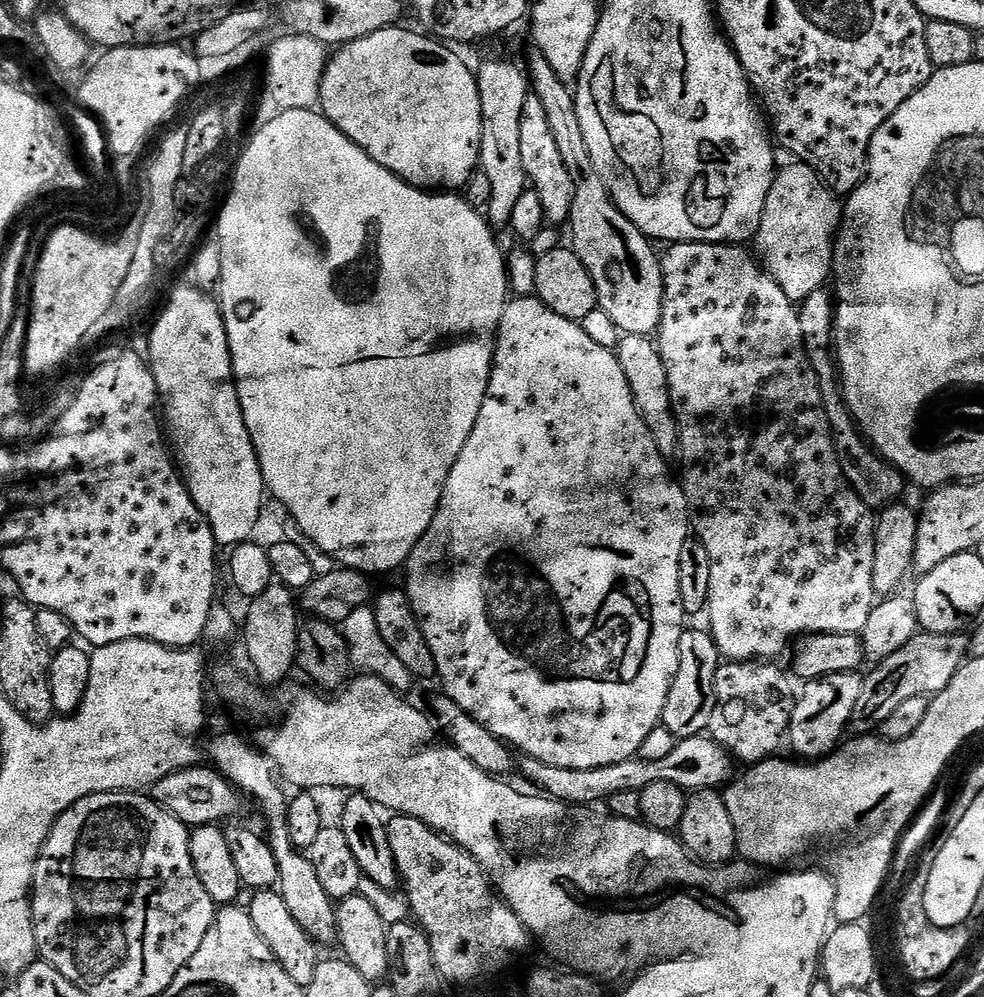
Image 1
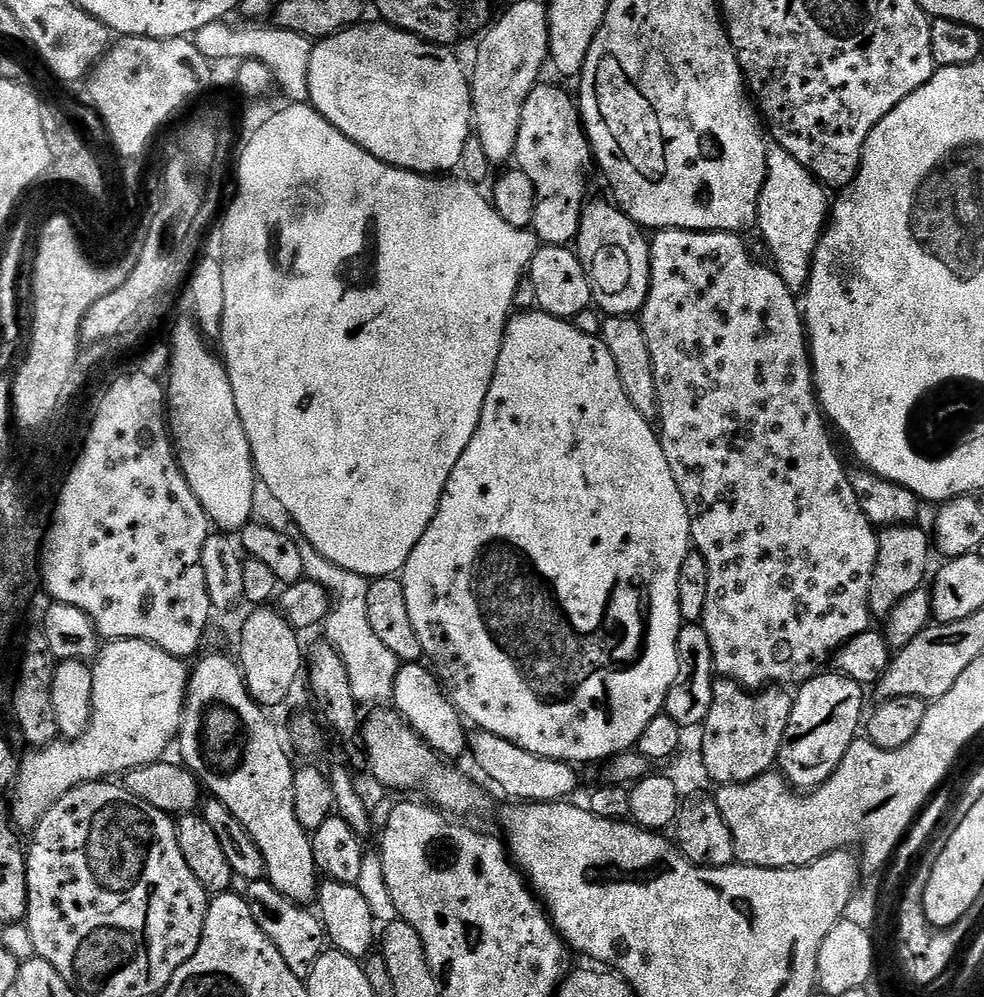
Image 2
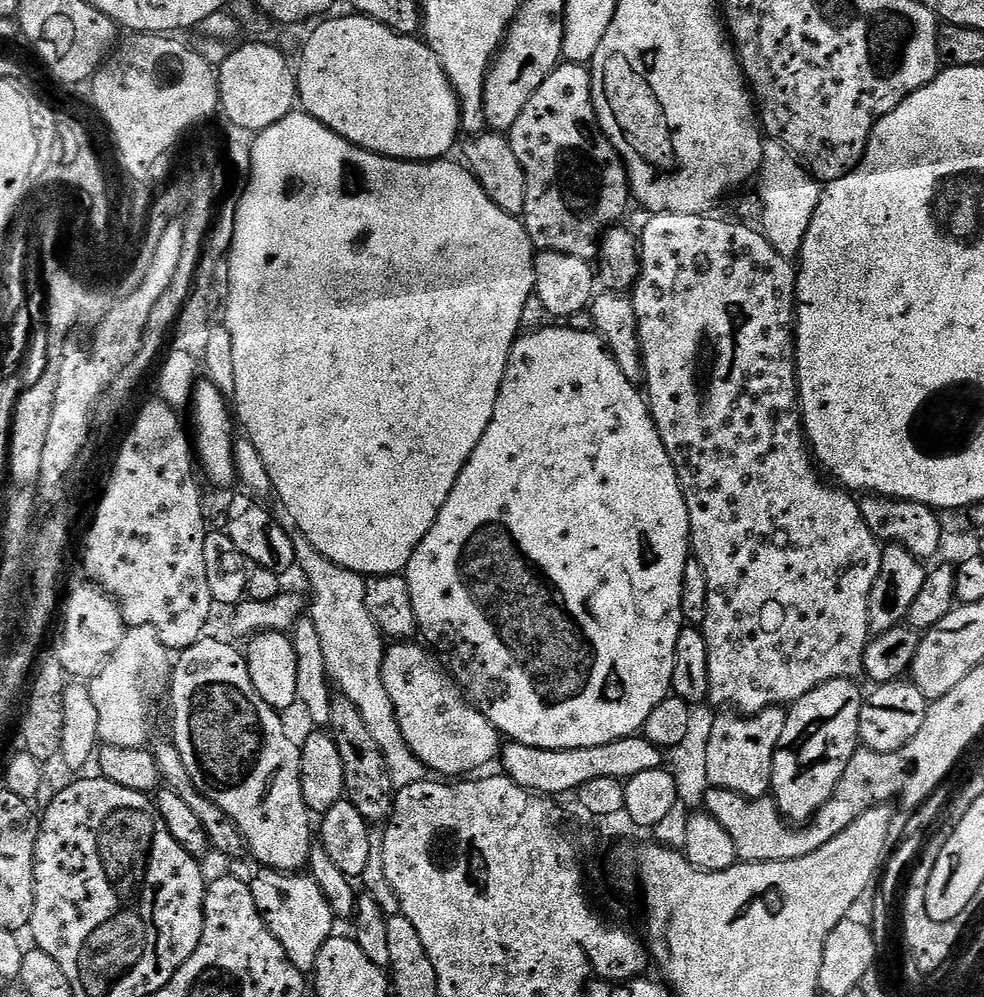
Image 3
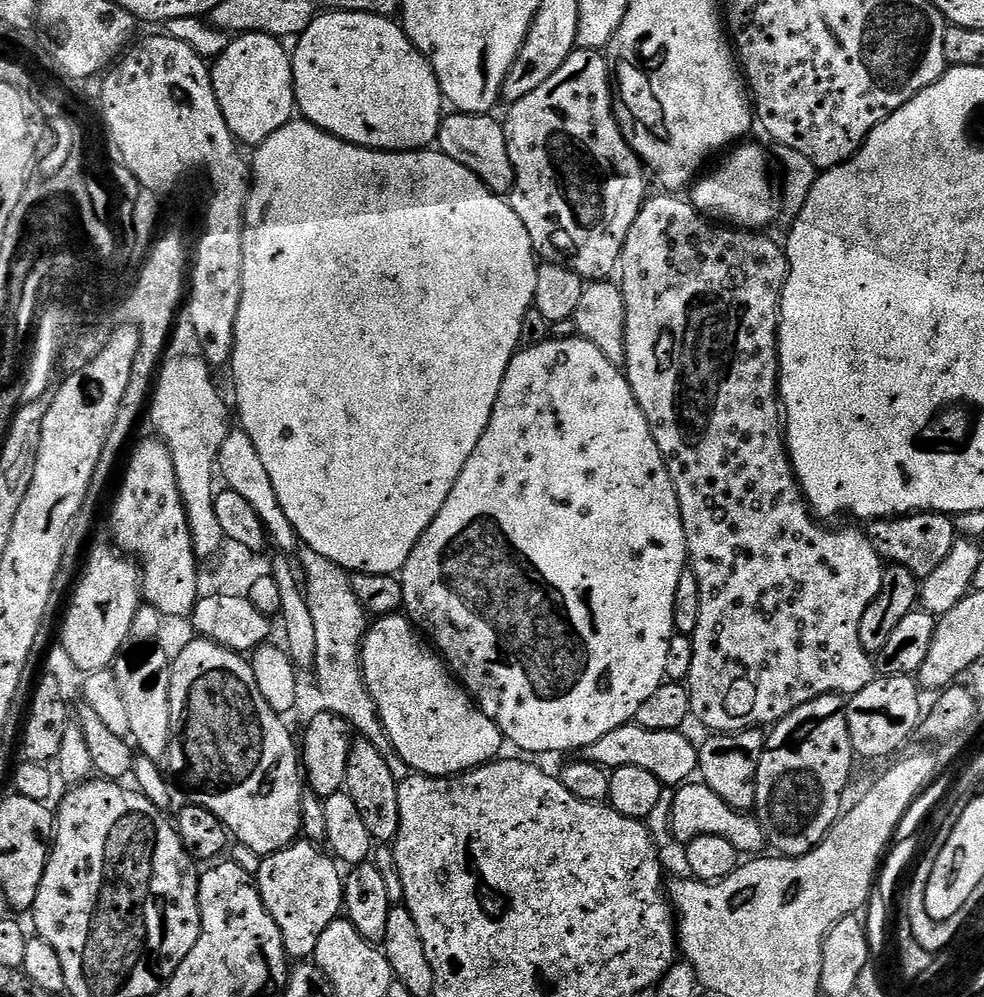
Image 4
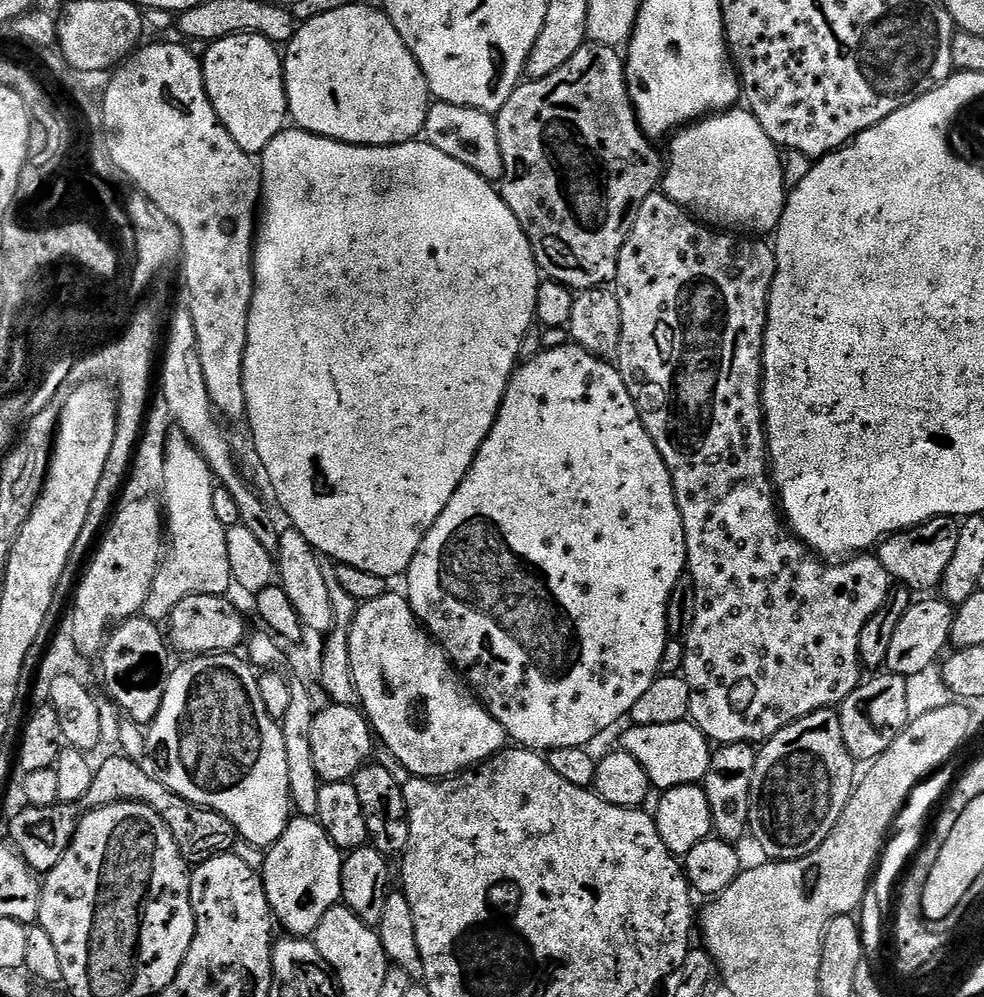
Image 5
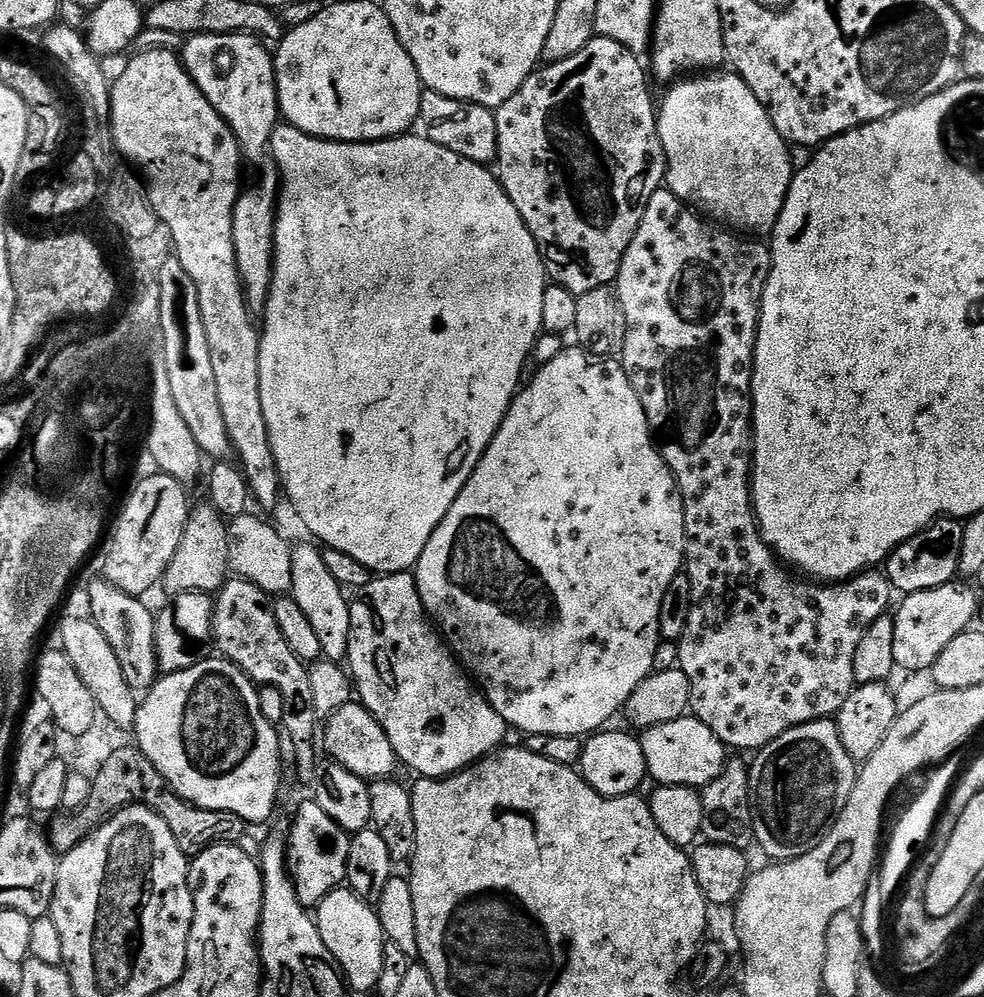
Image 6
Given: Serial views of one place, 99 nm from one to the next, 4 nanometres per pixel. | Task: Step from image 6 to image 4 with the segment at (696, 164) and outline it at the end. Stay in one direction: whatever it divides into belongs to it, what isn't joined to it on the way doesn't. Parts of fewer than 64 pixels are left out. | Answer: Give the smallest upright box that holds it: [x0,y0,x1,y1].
[690,143,778,230]

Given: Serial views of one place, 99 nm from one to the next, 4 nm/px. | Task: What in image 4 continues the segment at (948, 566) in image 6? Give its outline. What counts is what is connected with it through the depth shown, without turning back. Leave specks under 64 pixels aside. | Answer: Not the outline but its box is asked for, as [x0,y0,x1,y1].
[867,512,958,578]

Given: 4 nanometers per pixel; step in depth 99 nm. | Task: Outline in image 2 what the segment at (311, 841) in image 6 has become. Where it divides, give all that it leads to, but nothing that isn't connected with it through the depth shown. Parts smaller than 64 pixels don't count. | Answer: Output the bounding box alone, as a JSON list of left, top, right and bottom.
[246,879,326,981]

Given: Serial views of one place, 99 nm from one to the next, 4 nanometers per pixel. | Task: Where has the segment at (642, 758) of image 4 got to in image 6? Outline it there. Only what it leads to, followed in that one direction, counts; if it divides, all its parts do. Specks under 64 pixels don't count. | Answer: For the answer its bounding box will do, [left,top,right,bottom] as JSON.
[639,714,726,790]

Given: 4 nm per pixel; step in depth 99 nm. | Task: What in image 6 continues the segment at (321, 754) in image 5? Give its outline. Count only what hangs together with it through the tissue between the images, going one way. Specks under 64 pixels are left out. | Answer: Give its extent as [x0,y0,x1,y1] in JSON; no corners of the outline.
[322,702,398,782]

